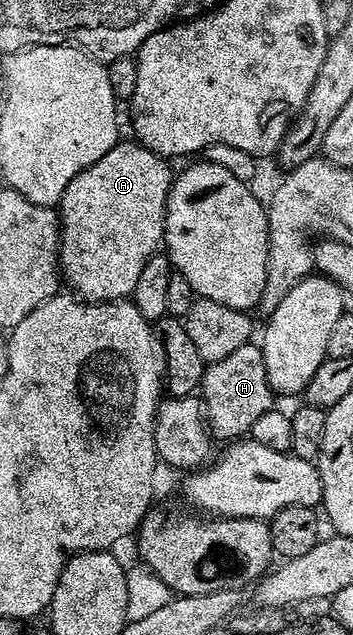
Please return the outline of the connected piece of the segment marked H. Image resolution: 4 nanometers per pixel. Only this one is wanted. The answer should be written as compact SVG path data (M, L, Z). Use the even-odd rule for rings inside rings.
M257 343L240 346L228 358L222 358L215 364L207 364L200 385L204 397L206 423L213 435L222 442L233 442L249 433L252 422L260 414L275 407L276 394L270 389L268 370L264 370L264 354Z

